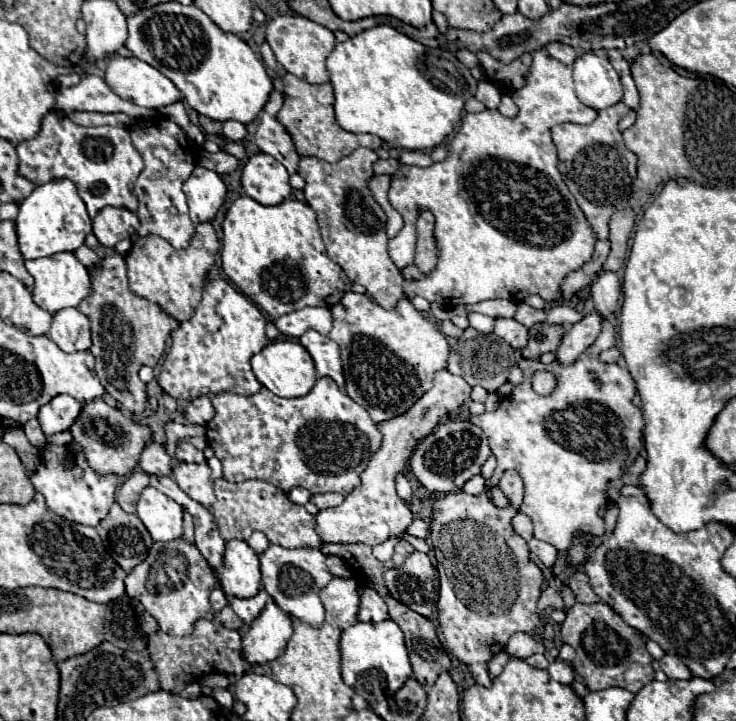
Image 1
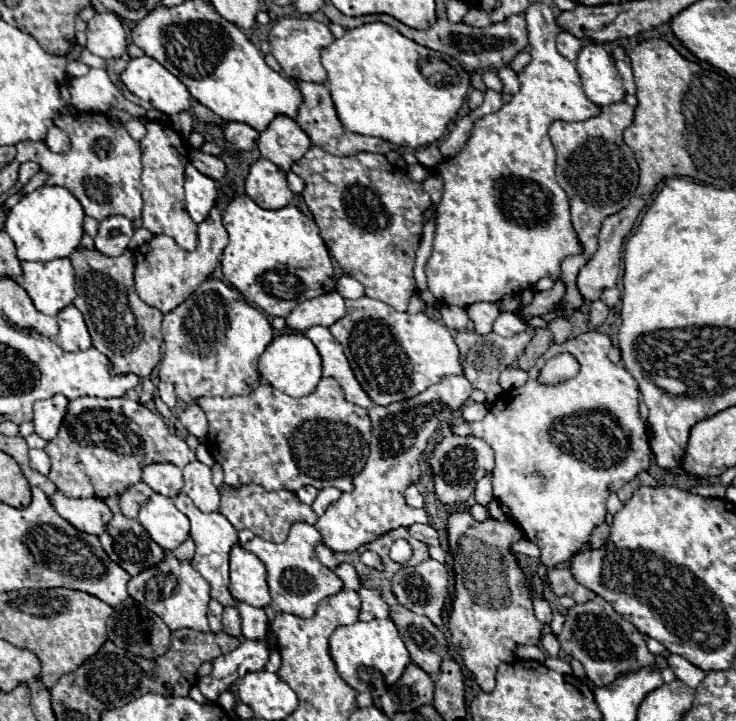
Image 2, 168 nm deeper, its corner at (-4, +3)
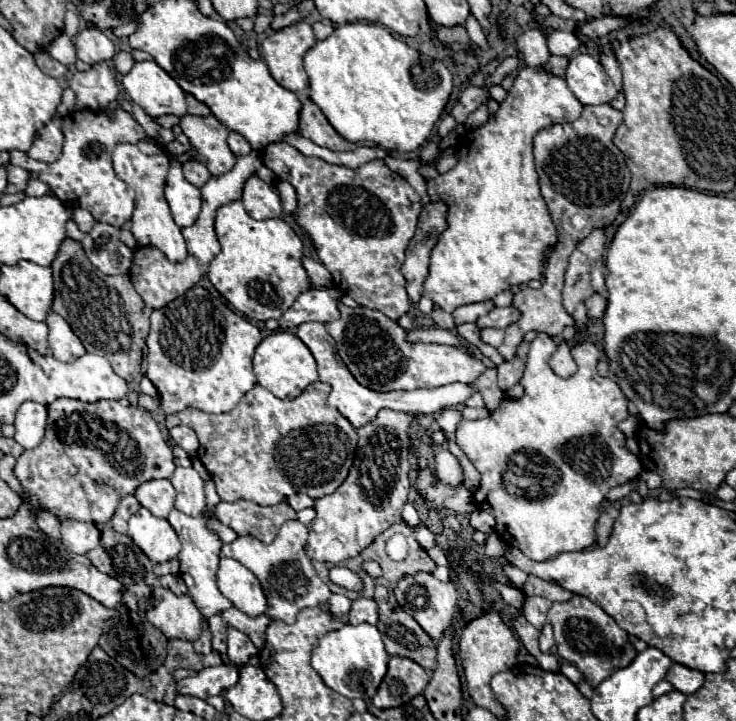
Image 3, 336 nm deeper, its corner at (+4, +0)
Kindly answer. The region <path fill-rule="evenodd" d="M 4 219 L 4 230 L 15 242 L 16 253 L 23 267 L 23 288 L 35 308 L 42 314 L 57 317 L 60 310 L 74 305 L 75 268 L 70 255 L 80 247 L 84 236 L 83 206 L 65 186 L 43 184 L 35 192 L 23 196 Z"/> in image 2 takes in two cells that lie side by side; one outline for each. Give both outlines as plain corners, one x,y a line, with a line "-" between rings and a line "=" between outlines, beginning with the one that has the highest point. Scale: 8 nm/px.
43,184
35,192
23,196
8,214
4,230
15,242
20,261
50,262
70,257
80,247
86,215
79,200
65,186
=
70,257
50,262
21,261
21,266
22,286
39,312
57,317
60,310
74,305
77,291
75,268

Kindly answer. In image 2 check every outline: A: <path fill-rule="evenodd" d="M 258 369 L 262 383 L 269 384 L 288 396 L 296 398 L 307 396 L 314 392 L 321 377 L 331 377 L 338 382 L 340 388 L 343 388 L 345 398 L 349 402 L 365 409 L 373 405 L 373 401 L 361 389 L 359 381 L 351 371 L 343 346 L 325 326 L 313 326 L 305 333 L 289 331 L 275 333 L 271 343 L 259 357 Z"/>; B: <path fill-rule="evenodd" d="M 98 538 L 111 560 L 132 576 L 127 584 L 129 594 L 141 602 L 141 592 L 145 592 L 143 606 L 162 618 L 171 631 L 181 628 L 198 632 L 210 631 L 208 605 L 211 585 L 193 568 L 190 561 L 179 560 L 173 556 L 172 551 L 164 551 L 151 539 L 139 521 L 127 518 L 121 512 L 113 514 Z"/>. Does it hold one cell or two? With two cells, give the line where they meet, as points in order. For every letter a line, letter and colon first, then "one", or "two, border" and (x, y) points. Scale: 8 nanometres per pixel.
A: two, border (305, 333), (304, 335), (318, 352), (321, 360), (322, 376)
B: two, border (166, 551), (156, 563), (143, 568), (132, 576)

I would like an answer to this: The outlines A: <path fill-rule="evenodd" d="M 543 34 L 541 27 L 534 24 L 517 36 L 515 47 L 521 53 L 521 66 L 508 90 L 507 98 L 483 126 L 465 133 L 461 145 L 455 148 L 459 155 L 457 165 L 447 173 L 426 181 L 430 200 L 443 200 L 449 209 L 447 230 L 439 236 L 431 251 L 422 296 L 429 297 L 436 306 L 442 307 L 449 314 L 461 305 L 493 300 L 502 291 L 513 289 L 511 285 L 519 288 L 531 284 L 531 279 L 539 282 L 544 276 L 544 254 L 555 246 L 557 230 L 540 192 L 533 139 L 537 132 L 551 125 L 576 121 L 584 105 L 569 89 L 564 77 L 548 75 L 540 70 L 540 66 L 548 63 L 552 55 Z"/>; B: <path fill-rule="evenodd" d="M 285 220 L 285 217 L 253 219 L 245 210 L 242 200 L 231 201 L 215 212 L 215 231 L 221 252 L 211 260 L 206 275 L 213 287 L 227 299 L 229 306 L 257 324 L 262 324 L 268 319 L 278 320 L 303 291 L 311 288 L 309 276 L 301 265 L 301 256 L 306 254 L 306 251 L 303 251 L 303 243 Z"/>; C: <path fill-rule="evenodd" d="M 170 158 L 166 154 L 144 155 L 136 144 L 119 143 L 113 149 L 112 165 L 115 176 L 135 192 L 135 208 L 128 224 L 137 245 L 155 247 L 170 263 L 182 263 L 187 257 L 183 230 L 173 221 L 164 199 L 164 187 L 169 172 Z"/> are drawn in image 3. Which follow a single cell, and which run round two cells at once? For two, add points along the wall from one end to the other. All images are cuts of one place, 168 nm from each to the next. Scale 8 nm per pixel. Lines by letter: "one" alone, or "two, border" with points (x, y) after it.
A: one
B: one
C: one

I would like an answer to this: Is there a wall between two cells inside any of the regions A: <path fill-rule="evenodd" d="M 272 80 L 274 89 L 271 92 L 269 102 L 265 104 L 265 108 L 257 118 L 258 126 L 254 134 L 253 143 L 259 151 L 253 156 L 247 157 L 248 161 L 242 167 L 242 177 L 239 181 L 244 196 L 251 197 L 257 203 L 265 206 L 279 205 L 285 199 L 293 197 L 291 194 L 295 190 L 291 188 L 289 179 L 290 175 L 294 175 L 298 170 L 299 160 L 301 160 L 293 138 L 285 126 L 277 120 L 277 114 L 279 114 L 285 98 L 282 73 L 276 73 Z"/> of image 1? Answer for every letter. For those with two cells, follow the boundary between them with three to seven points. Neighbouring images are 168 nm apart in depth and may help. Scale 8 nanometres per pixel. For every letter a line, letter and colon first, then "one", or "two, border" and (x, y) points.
A: two, border (259, 151), (270, 154), (289, 175)

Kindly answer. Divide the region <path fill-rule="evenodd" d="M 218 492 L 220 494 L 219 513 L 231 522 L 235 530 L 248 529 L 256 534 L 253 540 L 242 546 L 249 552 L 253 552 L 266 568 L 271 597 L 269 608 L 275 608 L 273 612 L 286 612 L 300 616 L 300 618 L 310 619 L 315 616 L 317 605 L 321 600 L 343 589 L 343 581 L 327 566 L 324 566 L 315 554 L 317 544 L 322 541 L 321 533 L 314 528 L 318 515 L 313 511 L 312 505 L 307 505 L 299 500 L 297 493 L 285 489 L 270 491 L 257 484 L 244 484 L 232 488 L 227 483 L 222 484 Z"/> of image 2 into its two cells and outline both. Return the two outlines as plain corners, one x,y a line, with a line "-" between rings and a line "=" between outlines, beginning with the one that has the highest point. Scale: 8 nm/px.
224,483
219,487
220,507
219,513
223,514
235,530
248,529
264,540
283,542
289,535
293,524
304,522
315,525
318,515
313,511
312,505
307,505
299,500
297,493
281,489
270,491
257,484
244,484
232,488
=
299,522
293,524
283,542
264,540
255,535
253,540
242,545
249,552
253,552
266,568
271,597
269,608
275,608
273,612
286,612
310,619
315,616
317,605
321,600
343,589
343,581
324,566
315,554
315,548
321,541
321,533
314,528
314,525

